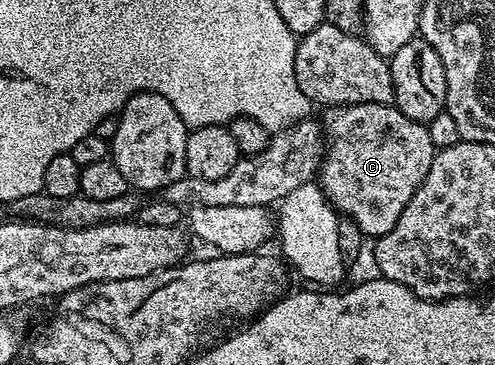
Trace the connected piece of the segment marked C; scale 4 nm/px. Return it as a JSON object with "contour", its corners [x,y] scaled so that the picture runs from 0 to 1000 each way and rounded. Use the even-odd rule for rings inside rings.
{"contour":[[[723,285],[721,290],[667,290],[653,304],[651,353],[659,370],[659,408],[642,468],[642,507],[669,553],[673,573],[693,595],[715,603],[745,655],[770,652],[812,592],[812,570],[828,559],[828,537],[844,526],[861,471],[883,441],[881,397],[869,384],[869,362],[855,334],[812,318],[798,288]]]}

